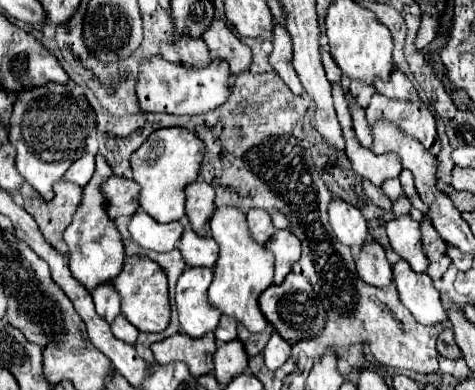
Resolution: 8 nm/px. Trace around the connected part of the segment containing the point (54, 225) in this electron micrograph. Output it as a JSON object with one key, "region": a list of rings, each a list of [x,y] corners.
{"region":[[[59,180],[53,186],[55,198],[51,202],[43,200],[39,192],[33,190],[33,186],[29,186],[29,182],[21,184],[21,196],[25,202],[25,210],[35,218],[35,222],[39,224],[45,240],[49,240],[49,244],[53,244],[53,248],[57,248],[61,254],[67,254],[67,244],[63,240],[63,232],[67,228],[67,224],[73,218],[73,212],[77,210],[79,202],[81,202],[81,192],[83,188],[67,182],[67,180]]]}

